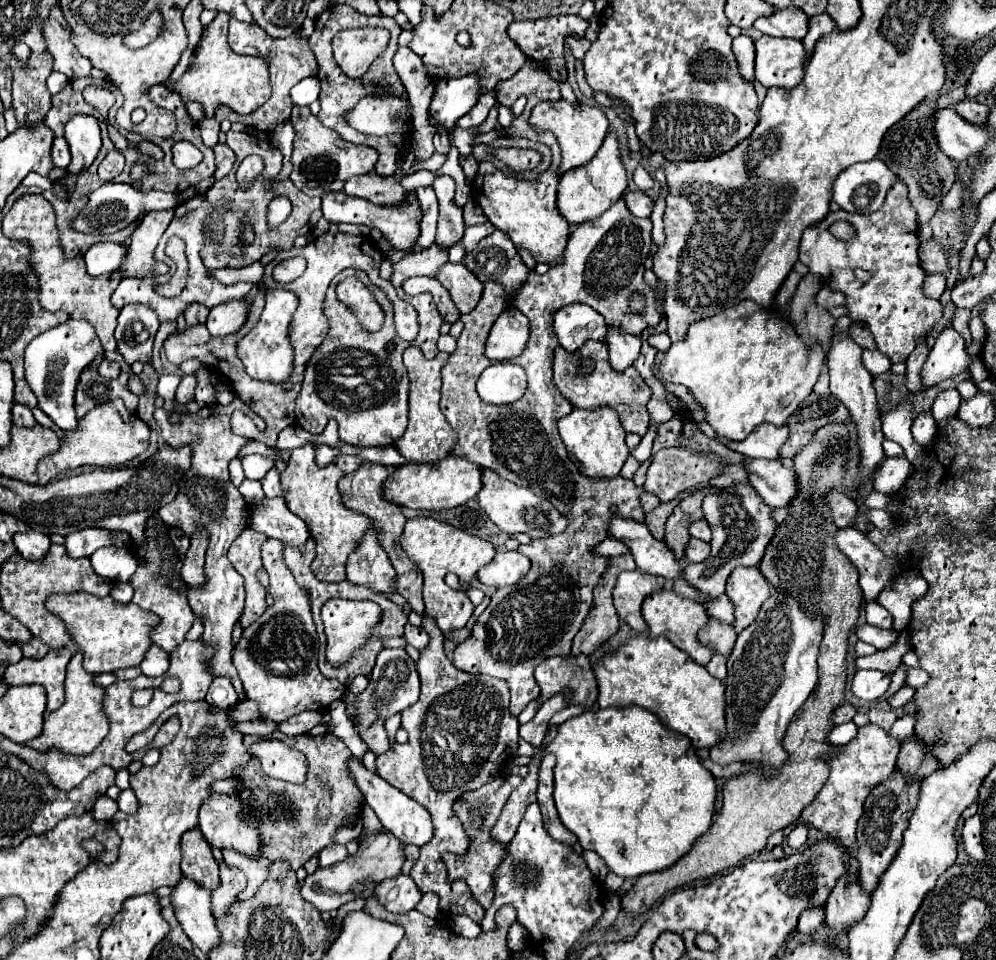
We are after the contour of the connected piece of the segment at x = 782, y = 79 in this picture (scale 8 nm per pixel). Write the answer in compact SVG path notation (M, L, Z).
M762 35L756 43L756 79L768 87L790 89L804 79L808 51L800 39Z

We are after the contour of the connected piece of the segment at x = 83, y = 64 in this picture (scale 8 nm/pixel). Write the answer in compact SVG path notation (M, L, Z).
M60 7L52 9L48 19L48 27L44 27L44 37L48 43L48 51L54 55L54 71L64 73L68 79L88 77L92 71L92 63L82 57L72 45L70 25L60 13Z

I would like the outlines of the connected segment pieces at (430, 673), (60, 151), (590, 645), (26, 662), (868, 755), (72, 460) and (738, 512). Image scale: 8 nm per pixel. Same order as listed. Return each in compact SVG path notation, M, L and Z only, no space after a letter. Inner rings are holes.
M426 615L422 619L422 627L430 633L430 645L420 651L420 661L416 663L422 683L420 699L416 705L402 711L402 729L408 731L408 743L396 745L388 753L378 755L376 769L382 779L424 805L432 815L434 837L430 843L420 847L420 859L412 869L412 879L420 891L438 893L440 909L444 913L466 913L470 919L480 923L484 909L472 897L464 879L452 881L448 877L442 853L468 849L468 837L462 823L452 817L452 801L462 791L482 787L502 775L504 763L514 757L518 747L518 719L508 711L508 683L490 675L472 675L456 669L444 653L442 631ZM464 747L466 751L462 751Z
M56 137L54 145L52 145L52 161L56 167L66 169L70 163L70 151L68 151L68 143L64 137Z
M630 553L610 559L608 571L602 575L600 583L596 585L592 611L588 613L584 627L578 631L572 643L572 655L584 653L586 657L590 657L604 641L608 641L620 629L620 619L612 605L612 591L616 587L618 575L622 571L634 571L634 569L636 569L636 563Z
M64 647L42 659L22 659L6 667L4 681L8 685L42 685L48 695L48 711L56 711L64 705L64 677L70 657L72 651Z
M868 723L858 729L856 737L844 747L842 755L830 757L830 777L824 783L822 791L816 799L802 811L800 821L814 825L830 837L836 837L846 847L856 847L856 823L860 819L860 811L868 791L872 791L874 783L884 781L896 767L896 755L900 751L900 741L892 737L880 725Z
M114 399L106 405L92 409L84 419L80 419L76 431L64 433L64 443L60 445L60 451L40 461L38 467L40 485L46 485L56 475L82 465L96 465L96 467L124 465L126 461L142 455L148 449L148 445L150 445L150 427L136 413L130 413L122 399Z
M734 485L716 495L708 495L702 503L702 511L712 529L712 553L706 561L688 565L684 579L692 583L704 597L718 597L724 593L726 579L736 567L756 567L760 563L776 523L772 519L772 509L762 503L750 485Z

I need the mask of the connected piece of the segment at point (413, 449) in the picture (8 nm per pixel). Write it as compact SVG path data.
M408 347L404 351L404 365L410 377L410 421L406 433L396 441L396 449L400 451L406 461L420 461L420 463L436 463L444 459L452 447L456 445L458 437L456 431L448 425L446 417L442 415L438 401L440 401L440 371L448 363L450 353L440 351L434 359L426 359L418 347Z

